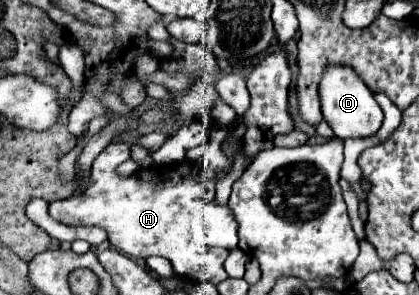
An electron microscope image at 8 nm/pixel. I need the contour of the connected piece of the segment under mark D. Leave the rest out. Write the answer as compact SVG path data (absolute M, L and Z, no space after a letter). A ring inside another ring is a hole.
M328 66L324 72L324 78L320 82L320 102L322 102L322 114L324 120L334 130L334 136L346 140L346 138L368 138L374 136L384 120L384 114L374 100L368 86L358 78L358 74L352 68L346 66Z

